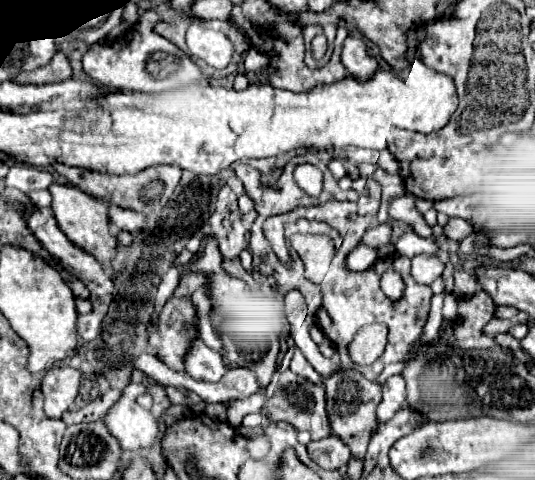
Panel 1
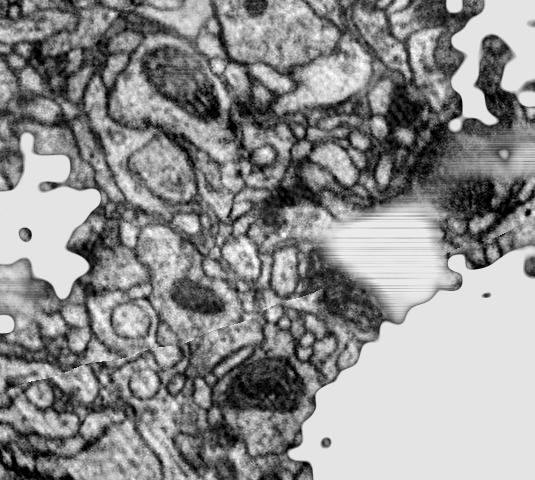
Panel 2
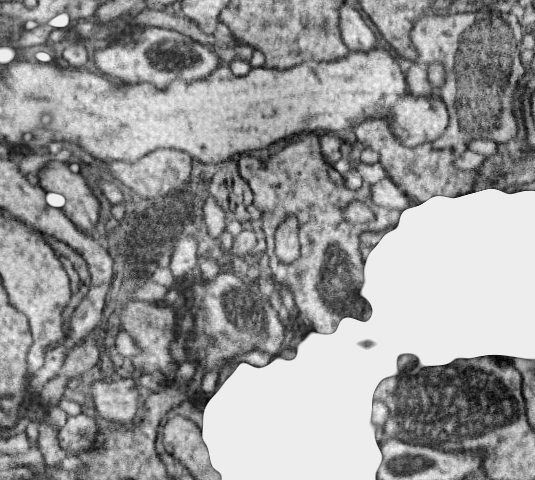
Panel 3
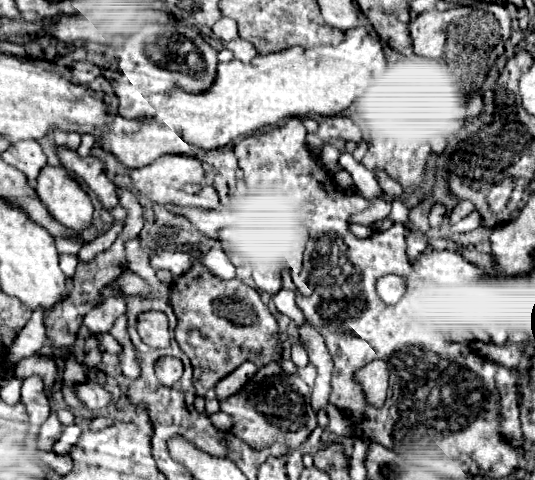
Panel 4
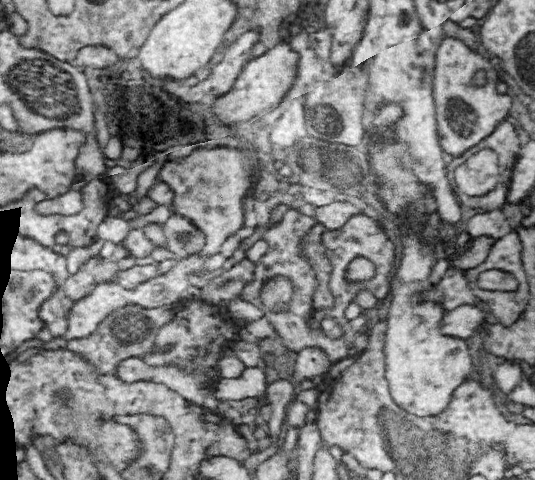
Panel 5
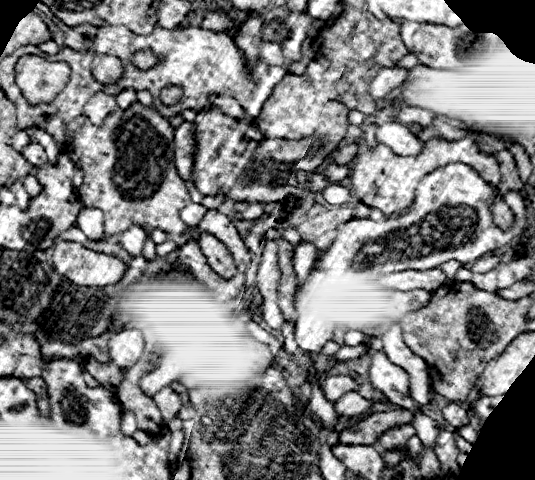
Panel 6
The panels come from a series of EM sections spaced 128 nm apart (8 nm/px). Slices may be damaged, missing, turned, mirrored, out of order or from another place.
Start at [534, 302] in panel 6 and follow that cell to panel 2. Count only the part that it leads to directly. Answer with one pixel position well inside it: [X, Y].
[188, 20]

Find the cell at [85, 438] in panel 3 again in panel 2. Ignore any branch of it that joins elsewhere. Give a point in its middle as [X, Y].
[22, 414]

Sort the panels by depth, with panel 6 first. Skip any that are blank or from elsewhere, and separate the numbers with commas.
6, 2, 4, 3, 1, 5

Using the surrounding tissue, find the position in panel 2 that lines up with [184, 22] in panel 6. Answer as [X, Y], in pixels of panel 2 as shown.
[111, 416]

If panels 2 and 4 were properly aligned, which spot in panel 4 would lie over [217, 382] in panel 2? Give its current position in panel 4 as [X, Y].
[212, 395]

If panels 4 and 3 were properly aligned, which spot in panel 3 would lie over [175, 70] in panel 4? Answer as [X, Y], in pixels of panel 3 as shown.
[182, 79]

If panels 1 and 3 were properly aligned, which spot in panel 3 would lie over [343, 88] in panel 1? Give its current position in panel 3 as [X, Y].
[348, 75]

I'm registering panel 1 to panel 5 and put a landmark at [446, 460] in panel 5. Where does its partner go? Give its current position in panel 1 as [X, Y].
[509, 77]

